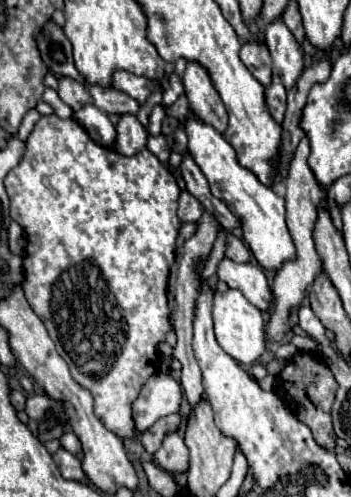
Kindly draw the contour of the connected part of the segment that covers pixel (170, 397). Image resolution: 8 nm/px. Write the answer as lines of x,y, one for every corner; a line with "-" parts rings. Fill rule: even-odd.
155,373
149,377
149,381
143,385
139,397
133,401
133,419
135,419
135,427
137,431
149,429
157,419
177,413
179,411
179,403
181,403
181,385
167,373

